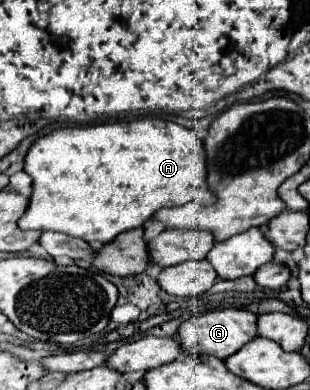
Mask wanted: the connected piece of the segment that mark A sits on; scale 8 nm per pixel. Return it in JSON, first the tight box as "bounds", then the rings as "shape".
{"bounds":[18,117,214,245],"shape":[[[156,117],[138,118],[131,122],[115,121],[94,127],[64,127],[36,139],[24,159],[24,171],[32,179],[32,195],[28,209],[18,219],[20,229],[38,225],[46,229],[36,231],[58,231],[70,237],[86,239],[90,245],[110,243],[118,233],[142,227],[158,209],[178,207],[188,202],[201,205],[201,193],[193,193],[192,181],[196,167],[204,169],[204,203],[212,203],[214,195],[206,185],[206,155],[202,141],[186,127],[174,121],[162,121]]]}

